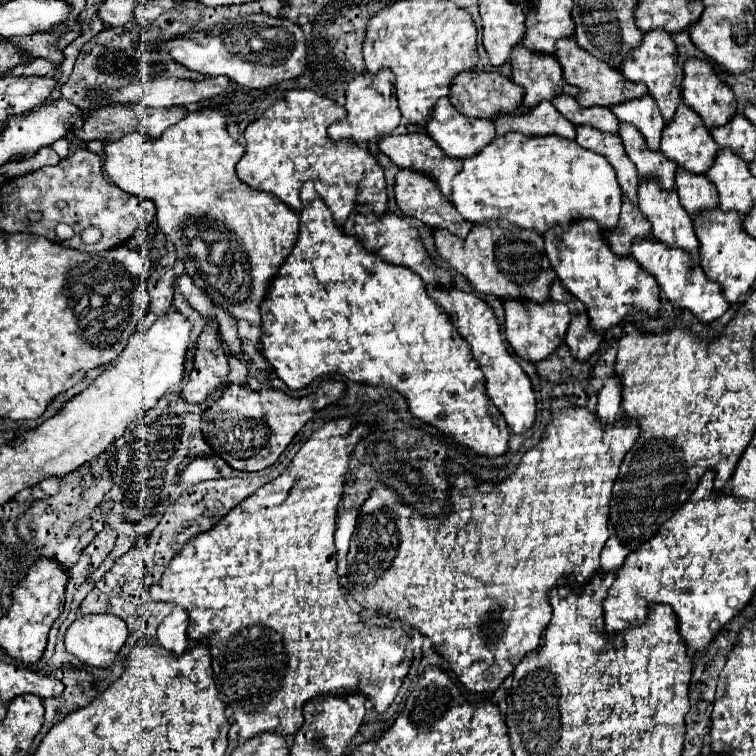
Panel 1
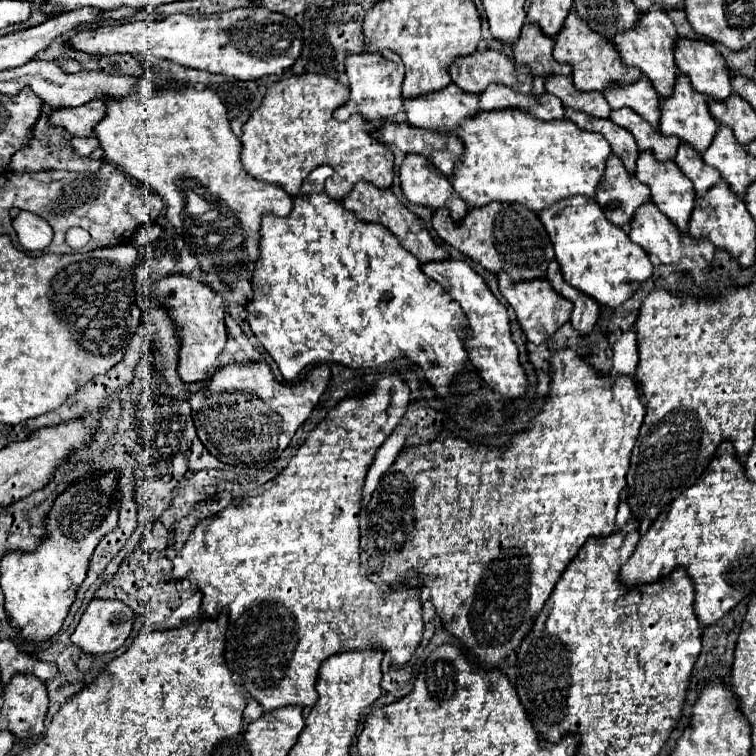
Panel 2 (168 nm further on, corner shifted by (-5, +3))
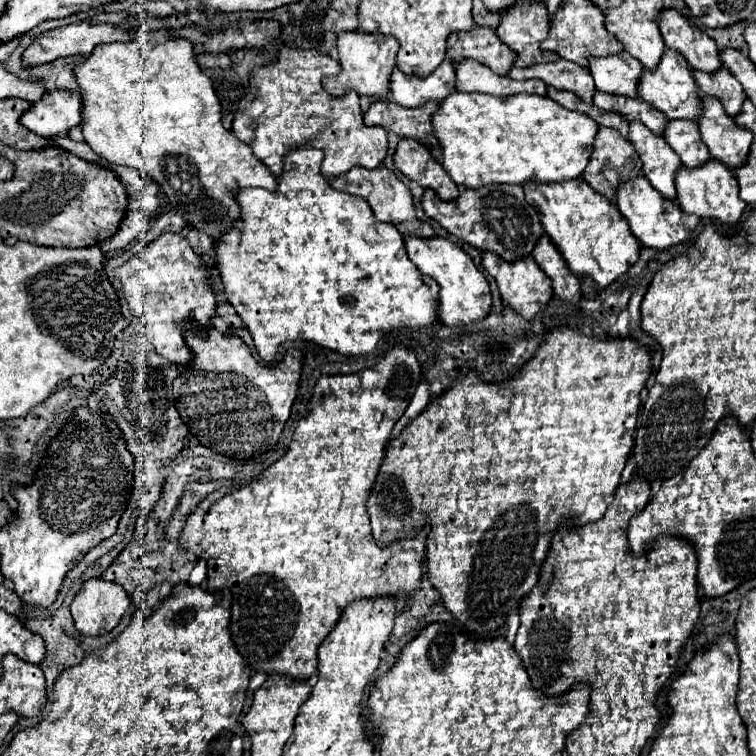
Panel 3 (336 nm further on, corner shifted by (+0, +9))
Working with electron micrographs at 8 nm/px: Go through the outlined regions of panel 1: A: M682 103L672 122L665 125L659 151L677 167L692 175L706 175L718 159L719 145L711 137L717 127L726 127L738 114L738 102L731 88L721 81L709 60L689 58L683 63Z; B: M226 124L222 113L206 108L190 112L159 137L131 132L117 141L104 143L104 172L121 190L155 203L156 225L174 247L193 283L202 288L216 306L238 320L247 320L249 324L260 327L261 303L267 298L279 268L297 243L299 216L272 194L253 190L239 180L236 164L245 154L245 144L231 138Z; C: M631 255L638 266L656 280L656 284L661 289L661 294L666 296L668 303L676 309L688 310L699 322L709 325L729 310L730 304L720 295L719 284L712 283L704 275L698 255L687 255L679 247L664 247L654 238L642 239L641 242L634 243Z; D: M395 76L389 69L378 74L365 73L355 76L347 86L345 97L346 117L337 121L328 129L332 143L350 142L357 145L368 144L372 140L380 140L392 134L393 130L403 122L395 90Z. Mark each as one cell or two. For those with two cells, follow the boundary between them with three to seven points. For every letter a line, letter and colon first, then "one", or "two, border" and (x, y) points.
A: two, border (682, 103), (689, 107), (710, 131)
B: one
C: one
D: one

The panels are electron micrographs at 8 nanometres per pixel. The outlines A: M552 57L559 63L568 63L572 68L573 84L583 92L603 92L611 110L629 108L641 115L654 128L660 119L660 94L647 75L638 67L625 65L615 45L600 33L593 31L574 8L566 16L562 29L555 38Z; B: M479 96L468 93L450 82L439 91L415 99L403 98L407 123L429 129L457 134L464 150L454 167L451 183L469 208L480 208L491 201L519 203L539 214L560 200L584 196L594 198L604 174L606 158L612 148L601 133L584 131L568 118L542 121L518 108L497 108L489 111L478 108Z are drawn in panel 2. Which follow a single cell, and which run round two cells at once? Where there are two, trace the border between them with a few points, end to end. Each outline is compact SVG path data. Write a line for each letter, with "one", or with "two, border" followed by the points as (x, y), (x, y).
A: two, border (642, 75), (627, 84), (612, 83), (602, 91)
B: two, border (478, 108), (456, 128), (457, 133)

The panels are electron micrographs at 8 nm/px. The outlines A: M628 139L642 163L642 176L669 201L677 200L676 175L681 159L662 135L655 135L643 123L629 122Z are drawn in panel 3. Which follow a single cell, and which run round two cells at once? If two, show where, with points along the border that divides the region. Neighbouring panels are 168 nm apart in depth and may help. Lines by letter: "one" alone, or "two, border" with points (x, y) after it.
A: one

